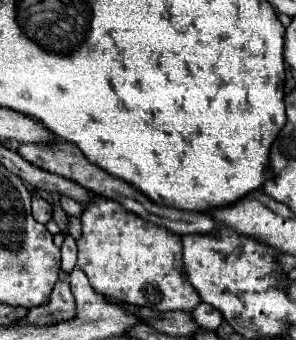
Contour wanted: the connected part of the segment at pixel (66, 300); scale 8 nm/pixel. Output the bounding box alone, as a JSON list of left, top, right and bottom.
[22,282,74,324]

